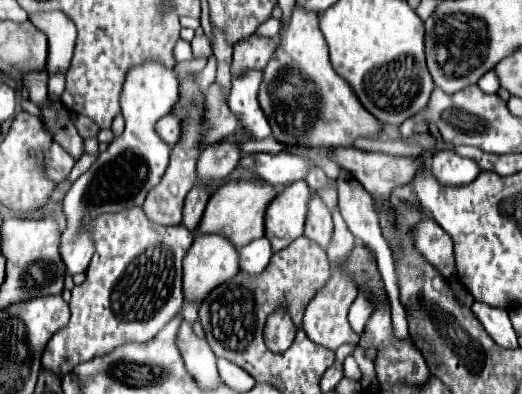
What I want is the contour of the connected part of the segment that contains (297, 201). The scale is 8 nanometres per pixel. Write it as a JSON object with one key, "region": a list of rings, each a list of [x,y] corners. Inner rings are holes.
{"region":[[[298,181],[290,187],[286,185],[284,191],[280,191],[268,205],[270,211],[266,211],[266,237],[270,239],[274,251],[288,247],[294,239],[304,235],[310,199],[312,189],[304,181]]]}

